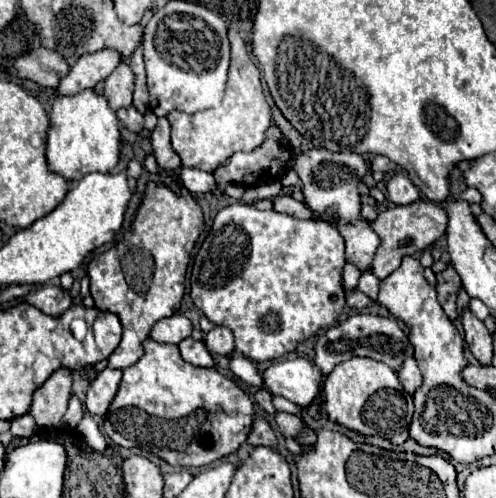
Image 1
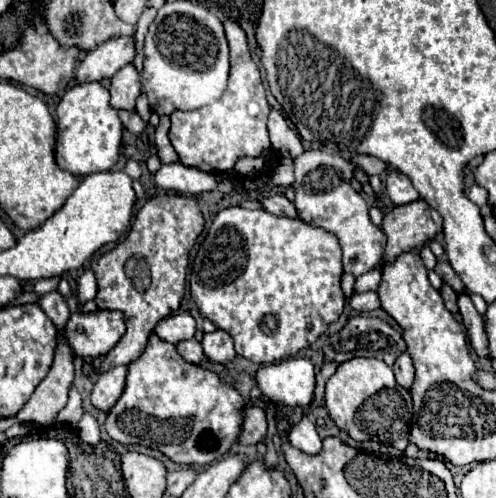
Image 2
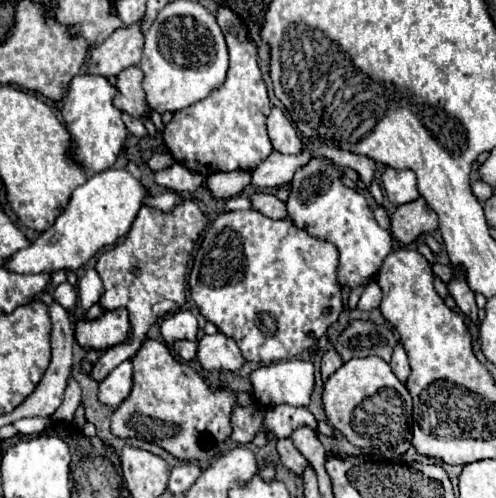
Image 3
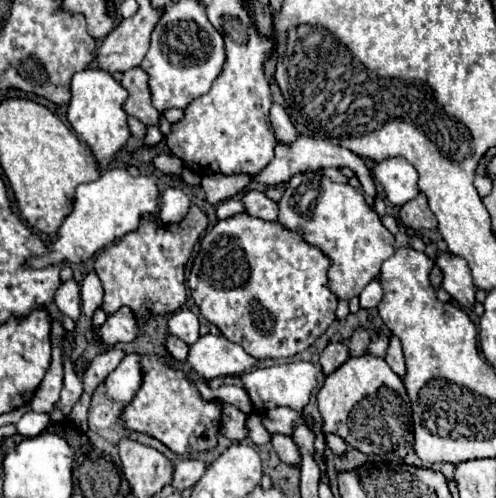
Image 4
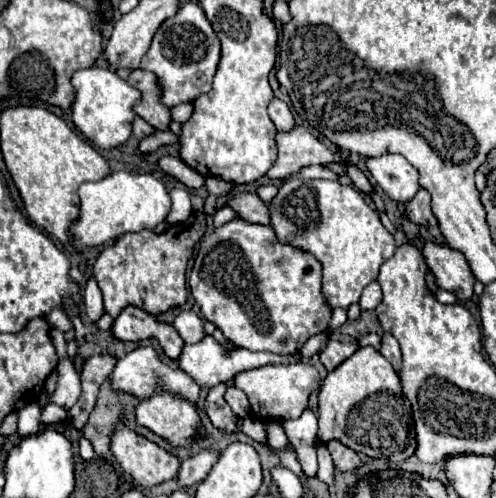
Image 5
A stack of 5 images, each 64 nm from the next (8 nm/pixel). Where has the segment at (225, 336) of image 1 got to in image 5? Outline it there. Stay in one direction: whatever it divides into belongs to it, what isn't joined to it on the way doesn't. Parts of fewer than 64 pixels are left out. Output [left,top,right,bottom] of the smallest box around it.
[176,336,298,388]

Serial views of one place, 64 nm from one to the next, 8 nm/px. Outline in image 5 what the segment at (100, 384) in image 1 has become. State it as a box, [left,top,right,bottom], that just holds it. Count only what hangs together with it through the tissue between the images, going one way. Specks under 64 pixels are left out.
[112,346,200,402]

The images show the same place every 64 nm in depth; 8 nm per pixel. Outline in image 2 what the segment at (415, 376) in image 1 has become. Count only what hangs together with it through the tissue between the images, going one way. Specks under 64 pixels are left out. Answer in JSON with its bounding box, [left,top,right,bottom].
[394,352,414,388]

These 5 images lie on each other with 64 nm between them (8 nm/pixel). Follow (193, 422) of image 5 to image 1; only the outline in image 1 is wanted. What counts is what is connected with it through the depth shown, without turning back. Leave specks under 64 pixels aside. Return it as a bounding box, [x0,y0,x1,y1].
[104,338,258,466]

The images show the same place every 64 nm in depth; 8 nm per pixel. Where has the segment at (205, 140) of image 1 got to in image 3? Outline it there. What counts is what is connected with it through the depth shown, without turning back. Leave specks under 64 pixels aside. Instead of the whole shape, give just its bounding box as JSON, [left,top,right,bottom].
[162,4,272,176]

